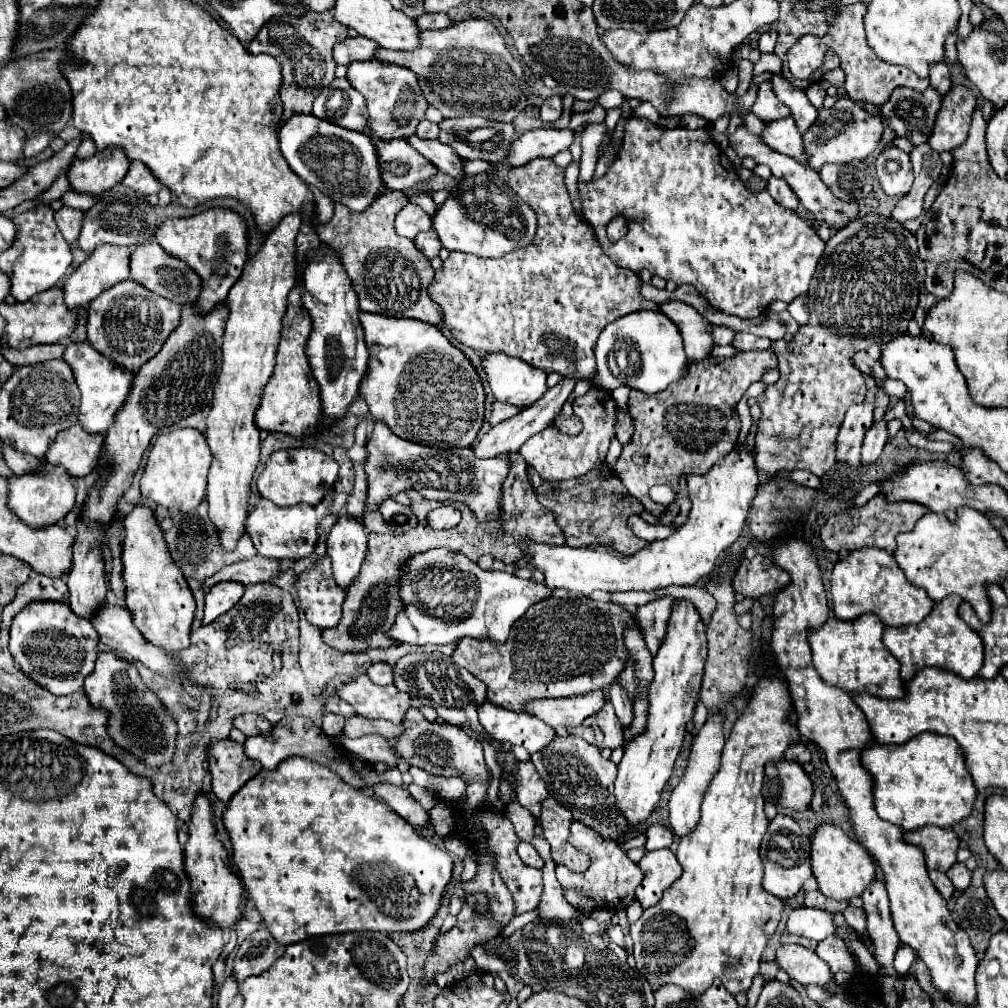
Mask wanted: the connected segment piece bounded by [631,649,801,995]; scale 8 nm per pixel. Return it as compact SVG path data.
M761 649L761 655L755 663L755 673L759 675L759 681L751 691L747 709L735 721L733 731L725 741L721 767L713 777L701 805L699 825L679 841L677 859L683 867L683 875L663 893L663 899L657 905L645 909L639 921L631 925L637 969L643 973L643 977L647 977L653 989L665 983L675 983L699 995L709 989L715 979L721 979L729 993L747 991L755 973L759 971L761 953L781 921L785 903L761 887L763 861L759 847L769 827L769 819L763 811L765 799L761 795L761 785L765 777L765 763L783 759L785 749L799 743L801 735L789 721L789 713L793 709L791 693L771 649Z

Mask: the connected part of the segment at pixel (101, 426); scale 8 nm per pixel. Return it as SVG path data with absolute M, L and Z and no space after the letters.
M87 341L69 343L63 359L67 361L67 365L71 365L71 369L75 373L75 383L79 385L79 391L81 391L79 423L83 425L83 429L87 429L87 433L105 433L113 423L113 415L125 403L125 399L131 391L133 375L127 373L125 369L119 369L119 365L111 363L107 357L103 357L99 351L95 351Z

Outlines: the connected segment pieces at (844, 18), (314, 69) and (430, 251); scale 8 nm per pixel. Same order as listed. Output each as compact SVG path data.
M865 3L847 5L839 13L835 25L825 33L825 37L821 37L823 45L841 57L841 69L845 71L843 87L845 87L847 97L851 97L853 101L861 101L861 103L883 105L883 103L887 103L887 97L891 97L893 89L897 89L897 87L911 87L911 89L923 93L929 87L929 79L919 79L919 77L915 77L915 73L911 73L911 69L901 67L901 65L889 65L885 61L879 61L879 57L875 57L873 49L867 45L867 39L863 37L865 13L867 13Z
M331 11L309 13L307 17L273 17L267 21L257 37L249 43L249 53L267 53L281 63L283 69L283 121L291 119L295 113L311 113L311 105L319 95L323 85L331 85L335 79L335 61L333 61L333 45L347 37L347 27L335 21Z
M431 229L431 231L425 231L425 233L419 233L417 237L415 237L415 245L419 247L419 251L425 255L425 257L429 257L429 259L433 259L433 257L437 257L439 255L439 251L441 251L441 241L439 241L439 237L435 237L435 231Z

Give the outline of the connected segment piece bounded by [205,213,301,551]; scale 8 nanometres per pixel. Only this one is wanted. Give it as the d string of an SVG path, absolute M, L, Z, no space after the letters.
M299 213L283 217L283 221L265 237L259 253L245 263L243 275L231 287L225 301L229 307L229 317L221 347L223 365L213 389L213 405L207 417L205 437L213 453L207 483L209 515L219 529L221 547L229 551L235 549L245 529L251 479L259 465L261 431L255 425L255 409L259 409L259 397L275 367L275 355L281 337L281 319L287 309L287 295L295 285L295 235L299 227Z

